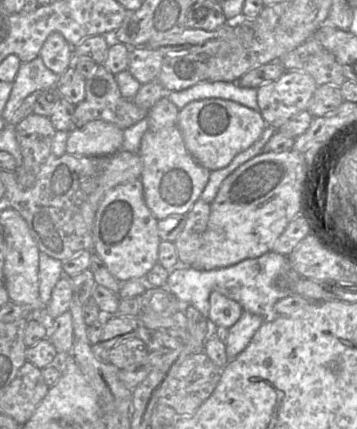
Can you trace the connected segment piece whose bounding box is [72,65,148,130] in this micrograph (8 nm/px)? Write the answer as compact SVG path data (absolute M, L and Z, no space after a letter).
M98 65L92 75L85 78L85 98L75 105L72 123L74 128L80 128L90 121L103 120L124 130L147 115L147 110L121 95L115 76Z

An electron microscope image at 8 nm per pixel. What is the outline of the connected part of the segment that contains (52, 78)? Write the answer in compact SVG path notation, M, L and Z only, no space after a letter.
M40 58L21 63L1 118L3 120L8 120L12 116L14 111L22 104L25 98L27 98L34 92L41 92L43 90L55 87L58 80L59 75L48 69Z

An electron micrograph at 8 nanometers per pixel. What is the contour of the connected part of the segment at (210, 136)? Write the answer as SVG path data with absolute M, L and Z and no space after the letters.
M219 98L193 101L179 110L176 126L191 156L204 168L215 171L228 166L236 155L261 136L266 123L258 110Z

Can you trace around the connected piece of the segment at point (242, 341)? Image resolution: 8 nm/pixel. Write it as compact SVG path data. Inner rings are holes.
M243 311L239 320L223 331L229 360L235 359L248 346L263 323L264 319L261 316Z

